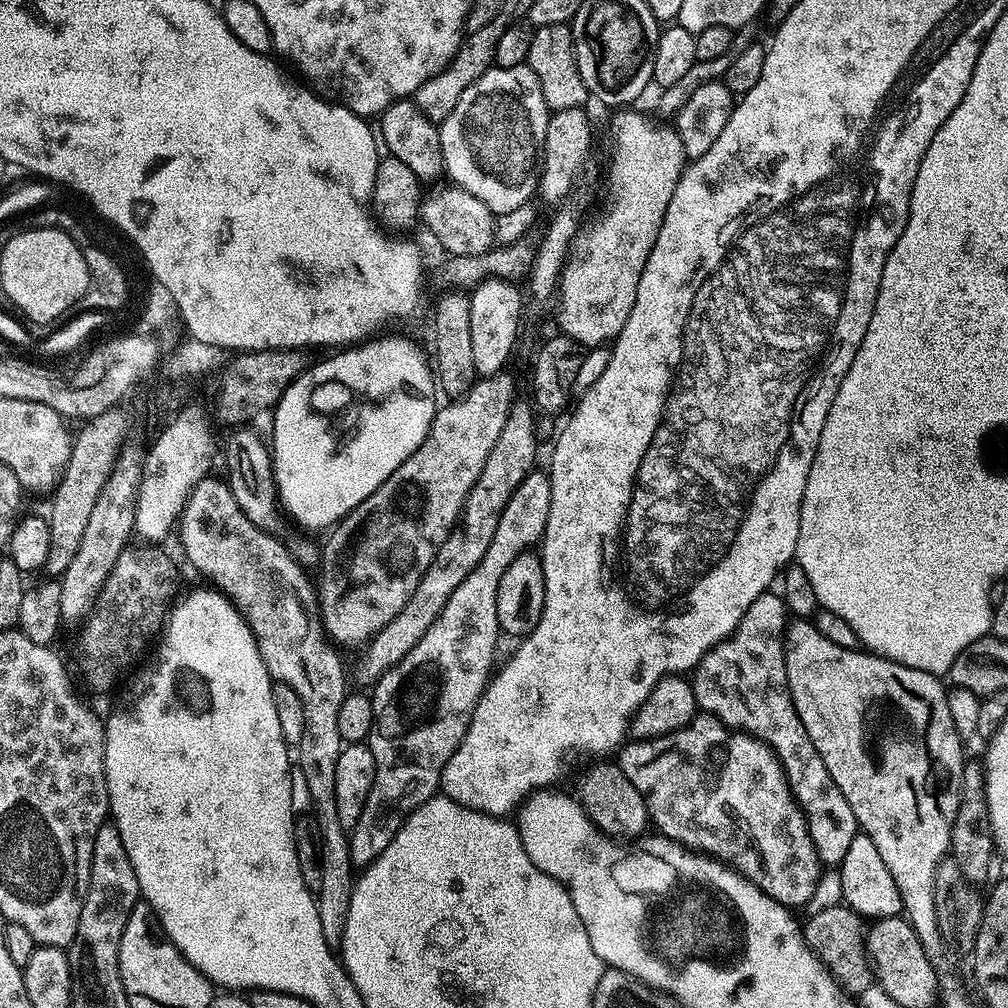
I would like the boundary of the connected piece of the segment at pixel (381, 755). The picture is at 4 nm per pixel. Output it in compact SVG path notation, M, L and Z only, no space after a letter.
M534 470L514 490L510 502L506 502L506 510L502 510L502 518L498 518L498 530L494 530L494 538L486 554L482 554L482 562L470 570L466 582L450 594L450 602L442 610L442 614L422 634L422 642L402 658L393 668L377 680L370 695L374 706L374 726L367 738L370 754L374 754L374 786L370 786L370 798L366 798L366 806L362 806L362 814L358 822L350 830L348 845L352 867L363 870L376 861L390 846L390 842L398 834L404 819L418 806L422 806L431 796L437 795L440 787L440 771L450 762L450 758L458 750L464 740L466 730L472 721L476 703L484 695L484 689L493 671L492 659L496 656L496 636L501 635L498 614L496 613L496 591L502 574L506 574L506 566L518 558L522 551L539 545L544 539L546 522L550 518L550 490L552 481L547 471Z

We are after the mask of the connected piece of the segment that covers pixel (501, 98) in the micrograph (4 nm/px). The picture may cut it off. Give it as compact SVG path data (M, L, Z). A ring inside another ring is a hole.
M527 63L509 68L491 67L474 82L462 90L462 98L450 110L444 120L439 121L440 145L444 170L455 187L474 194L493 214L518 210L518 206L529 203L537 195L542 169L542 153L546 142L546 126L550 109L542 94L538 74Z

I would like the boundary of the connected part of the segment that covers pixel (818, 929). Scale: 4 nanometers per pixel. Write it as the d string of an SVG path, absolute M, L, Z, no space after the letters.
M837 902L833 908L824 908L816 912L802 924L804 941L824 967L835 976L836 981L842 985L845 993L863 994L865 990L873 987L874 969L866 943L866 920L859 916L853 908Z

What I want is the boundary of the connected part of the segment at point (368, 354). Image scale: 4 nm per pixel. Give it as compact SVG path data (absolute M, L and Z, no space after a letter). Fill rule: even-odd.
M384 336L381 340L376 339L372 338L367 342L345 347L337 351L340 352L337 356L332 356L329 360L314 365L313 368L312 365L305 367L302 375L284 391L274 409L276 417L272 420L272 440L270 439L272 473L276 476L276 487L283 509L287 513L289 511L304 528L331 529L349 512L355 510L363 500L370 498L370 494L374 494L374 490L378 490L378 486L382 486L382 482L386 482L386 478L390 478L390 474L394 474L394 470L398 470L398 466L402 466L402 462L406 462L406 458L410 458L410 454L414 454L418 446L422 446L432 425L432 419L436 417L438 403L436 404L435 398L432 397L432 391L435 393L438 385L437 378L430 367L429 357L427 355L424 357L423 350L414 341L407 340L404 336Z

